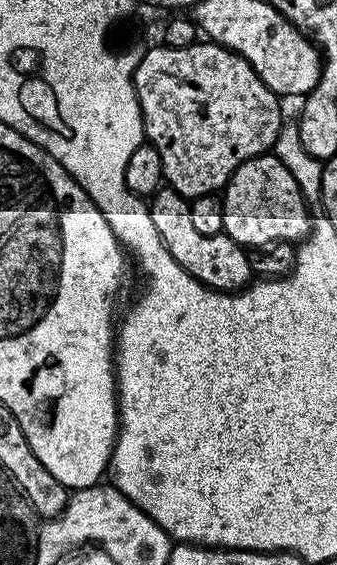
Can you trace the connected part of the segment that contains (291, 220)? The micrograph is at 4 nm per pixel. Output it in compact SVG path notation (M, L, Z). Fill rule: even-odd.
M273 154L253 156L245 160L226 183L221 193L224 210L225 235L247 249L259 248L272 242L288 240L301 242L310 235L312 212L309 212L308 201L302 196L300 186L296 186L296 178Z

